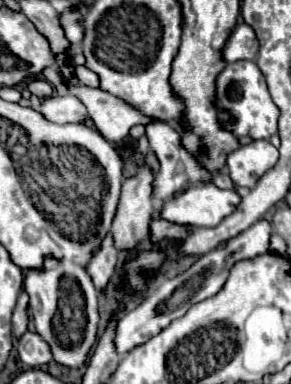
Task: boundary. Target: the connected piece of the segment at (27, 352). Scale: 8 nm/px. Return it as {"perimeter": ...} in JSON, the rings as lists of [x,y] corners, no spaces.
{"perimeter":[[[25,332],[19,340],[17,350],[19,350],[19,358],[31,368],[41,368],[53,360],[53,352],[49,344],[39,334]]]}

